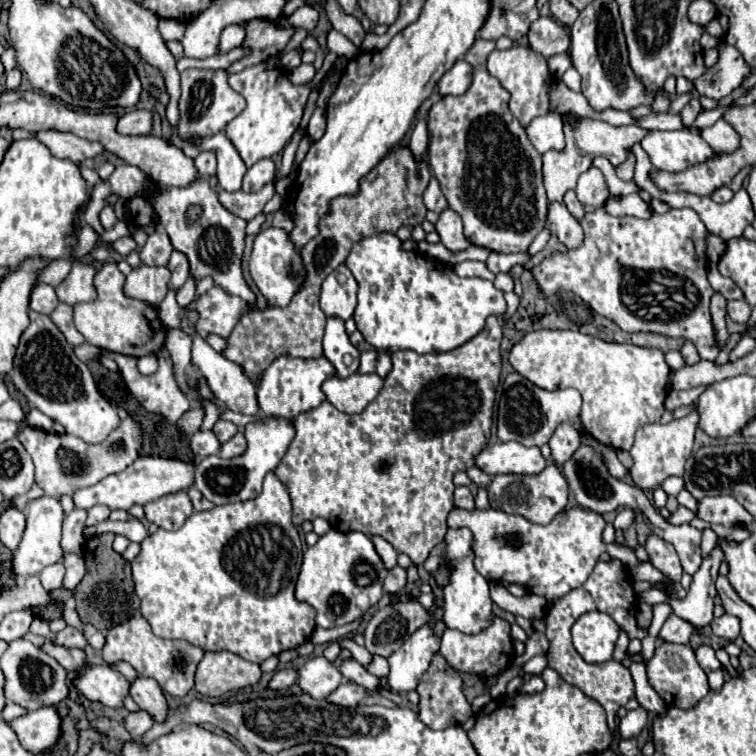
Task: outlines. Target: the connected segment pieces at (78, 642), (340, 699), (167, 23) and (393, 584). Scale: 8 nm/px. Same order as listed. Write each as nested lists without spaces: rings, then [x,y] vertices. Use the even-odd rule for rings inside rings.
[[[70,625],[66,629],[62,629],[62,631],[58,631],[54,637],[56,637],[56,643],[64,645],[64,647],[78,647],[78,649],[86,647],[86,639],[84,639],[82,631],[76,631]]]
[[[344,681],[330,697],[328,701],[330,703],[336,703],[336,705],[342,705],[342,707],[356,707],[364,697],[368,695],[368,691],[356,683],[348,683]]]
[[[160,19],[158,29],[165,41],[181,40],[184,36],[187,23],[175,20]]]
[[[396,565],[394,569],[388,571],[388,577],[384,581],[384,591],[390,595],[396,595],[404,589],[404,585],[406,585],[406,571]]]

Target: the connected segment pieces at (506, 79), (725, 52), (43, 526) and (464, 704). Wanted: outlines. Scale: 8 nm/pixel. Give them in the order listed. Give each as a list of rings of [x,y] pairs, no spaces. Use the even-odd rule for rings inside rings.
[[[510,47],[506,51],[494,49],[488,57],[488,71],[494,75],[504,89],[510,91],[510,111],[520,121],[522,127],[526,127],[534,117],[546,115],[550,111],[548,105],[548,87],[552,83],[552,75],[546,67],[546,61],[540,53],[532,51],[530,47]]]
[[[722,43],[718,63],[710,67],[700,79],[696,79],[694,85],[700,95],[722,99],[730,95],[734,89],[738,89],[740,83],[748,77],[748,73],[750,69],[740,51],[728,43]]]
[[[40,497],[34,499],[28,505],[28,513],[26,513],[26,531],[22,535],[22,541],[18,545],[18,549],[12,553],[12,573],[14,575],[38,575],[44,567],[60,561],[64,557],[64,551],[60,547],[60,537],[62,537],[62,519],[64,519],[64,511],[62,505],[58,503],[58,499],[54,497]]]
[[[438,653],[432,661],[432,665],[428,667],[428,671],[424,673],[420,685],[418,685],[418,695],[420,695],[420,703],[418,703],[418,715],[420,719],[434,729],[444,729],[450,725],[464,725],[470,717],[472,717],[472,709],[470,703],[466,701],[464,693],[462,693],[462,679],[460,675],[446,663],[446,659]]]

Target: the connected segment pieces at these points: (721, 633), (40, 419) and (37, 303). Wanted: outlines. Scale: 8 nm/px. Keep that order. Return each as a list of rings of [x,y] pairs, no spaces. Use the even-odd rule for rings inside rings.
[[[722,615],[712,621],[712,631],[720,639],[736,641],[740,637],[740,621],[734,615]]]
[[[32,409],[28,413],[28,423],[36,429],[42,429],[42,431],[52,431],[52,425],[54,425],[54,421],[48,419],[44,413],[40,413],[38,409]]]
[[[36,283],[30,293],[30,309],[50,315],[56,309],[56,305],[58,305],[58,299],[56,299],[54,287],[46,283]]]

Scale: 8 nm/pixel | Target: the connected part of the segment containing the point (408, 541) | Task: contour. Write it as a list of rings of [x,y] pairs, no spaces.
[[[490,317],[486,321],[486,327],[482,329],[482,333],[478,333],[474,339],[470,339],[468,343],[460,345],[458,349],[452,349],[448,353],[430,353],[430,355],[418,355],[414,351],[394,351],[390,353],[392,357],[392,371],[386,375],[384,379],[384,387],[380,391],[380,395],[358,415],[348,415],[338,411],[330,401],[322,401],[320,407],[312,409],[312,411],[304,411],[296,417],[294,427],[296,427],[296,437],[292,439],[284,459],[280,461],[280,465],[276,467],[276,475],[282,479],[282,483],[288,485],[290,489],[290,497],[292,497],[292,505],[294,505],[294,525],[302,525],[304,521],[314,521],[316,517],[326,519],[332,529],[342,531],[342,533],[350,533],[350,531],[362,531],[370,537],[380,535],[382,539],[386,539],[398,553],[406,553],[414,565],[422,565],[430,553],[430,549],[434,545],[438,545],[448,527],[446,527],[446,517],[448,513],[454,509],[454,483],[452,477],[456,471],[466,471],[470,467],[474,467],[474,455],[480,453],[488,439],[490,439],[490,429],[492,429],[492,413],[494,413],[494,393],[496,393],[496,385],[500,383],[500,371],[502,371],[502,361],[500,361],[500,341],[502,341],[502,327],[498,323],[496,317]]]

